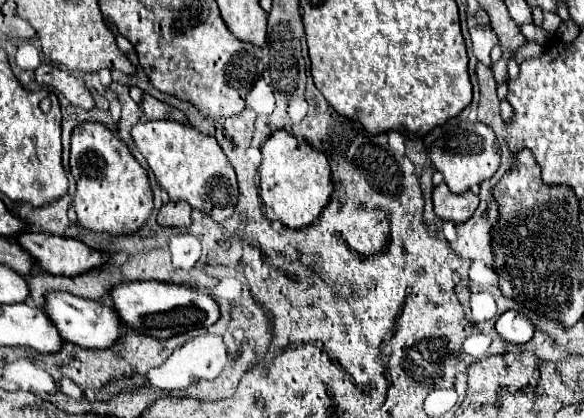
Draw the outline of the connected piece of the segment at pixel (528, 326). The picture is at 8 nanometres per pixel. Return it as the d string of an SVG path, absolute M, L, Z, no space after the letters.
M504 311L498 321L496 321L496 331L502 335L502 339L506 339L508 343L514 345L522 345L528 343L534 335L534 325L528 317L524 317L522 313L516 311Z

